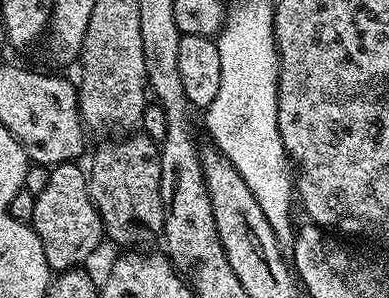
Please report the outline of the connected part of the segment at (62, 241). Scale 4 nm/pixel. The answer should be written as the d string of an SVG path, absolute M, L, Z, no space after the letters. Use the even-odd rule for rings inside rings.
M76 161L61 162L58 166L52 167L49 171L47 186L43 192L39 192L35 200L35 216L32 220L32 228L39 236L43 256L47 256L47 264L50 271L60 272L80 267L97 250L101 238L103 242L103 227L101 217L95 208L95 204L89 195L89 180L84 169L77 167Z

